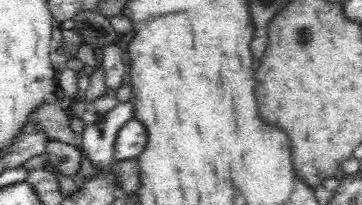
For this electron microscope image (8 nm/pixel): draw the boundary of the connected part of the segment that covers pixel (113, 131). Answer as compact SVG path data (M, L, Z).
M128 97L110 108L99 120L85 127L81 146L93 166L111 167L117 162L114 146L117 134L135 119L135 99Z

